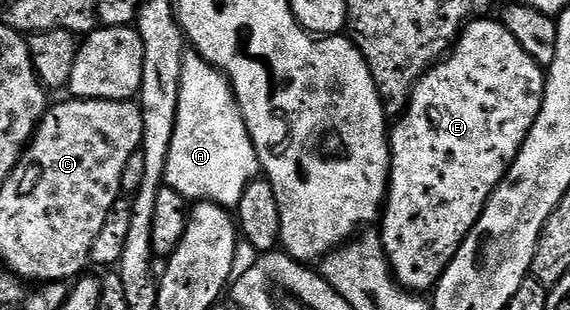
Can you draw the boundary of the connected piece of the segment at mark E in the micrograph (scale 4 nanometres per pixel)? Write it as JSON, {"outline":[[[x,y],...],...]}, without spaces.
{"outline":[[[473,18],[462,27],[461,34],[452,45],[448,55],[438,60],[418,80],[417,85],[413,88],[413,96],[409,100],[408,108],[394,123],[398,124],[394,128],[392,125],[389,132],[389,191],[383,205],[383,215],[379,220],[379,231],[385,247],[385,256],[389,259],[389,266],[393,270],[394,276],[397,277],[397,283],[418,294],[428,293],[436,288],[437,283],[441,281],[442,274],[452,262],[459,246],[465,241],[467,234],[475,226],[475,222],[479,222],[491,194],[497,189],[502,178],[508,174],[514,158],[521,153],[523,142],[539,114],[541,103],[545,97],[546,73],[531,58],[531,54],[527,54],[527,50],[523,50],[523,46],[519,46],[519,42],[515,42],[515,38],[505,29],[500,19],[489,19]]]}

